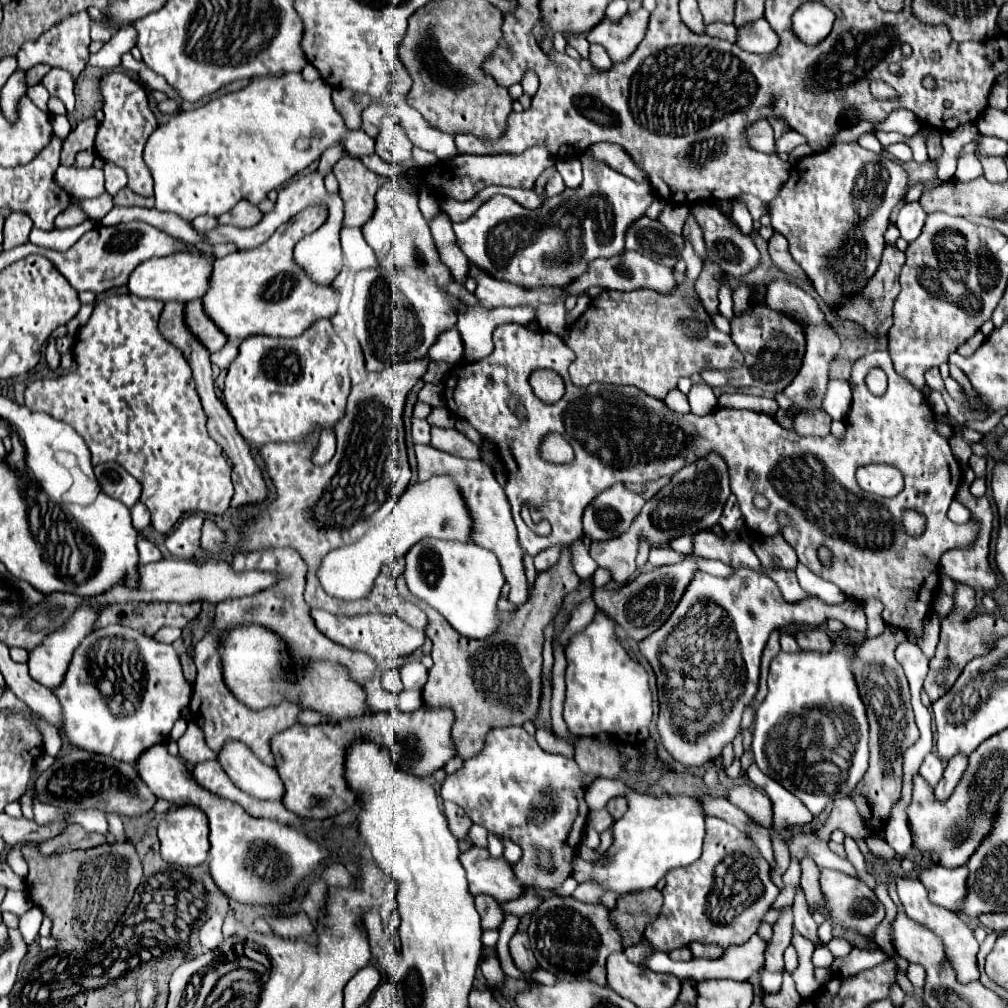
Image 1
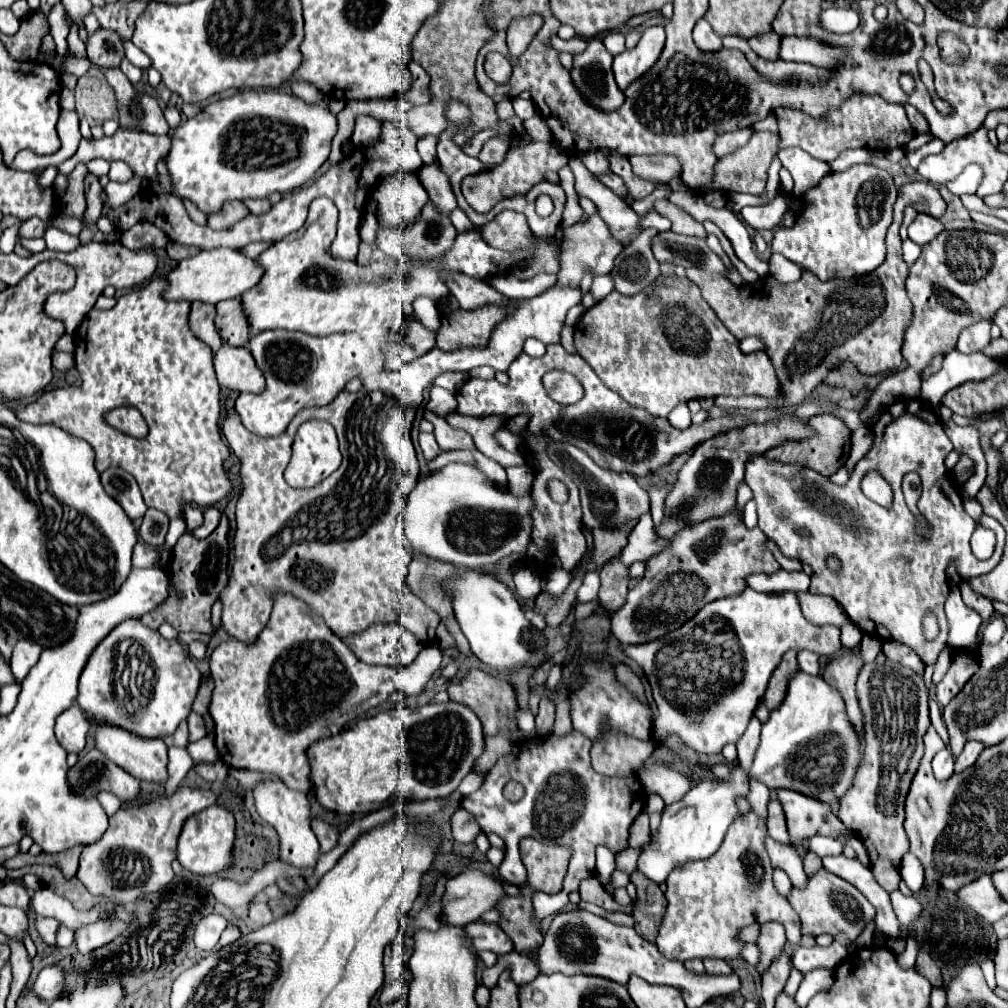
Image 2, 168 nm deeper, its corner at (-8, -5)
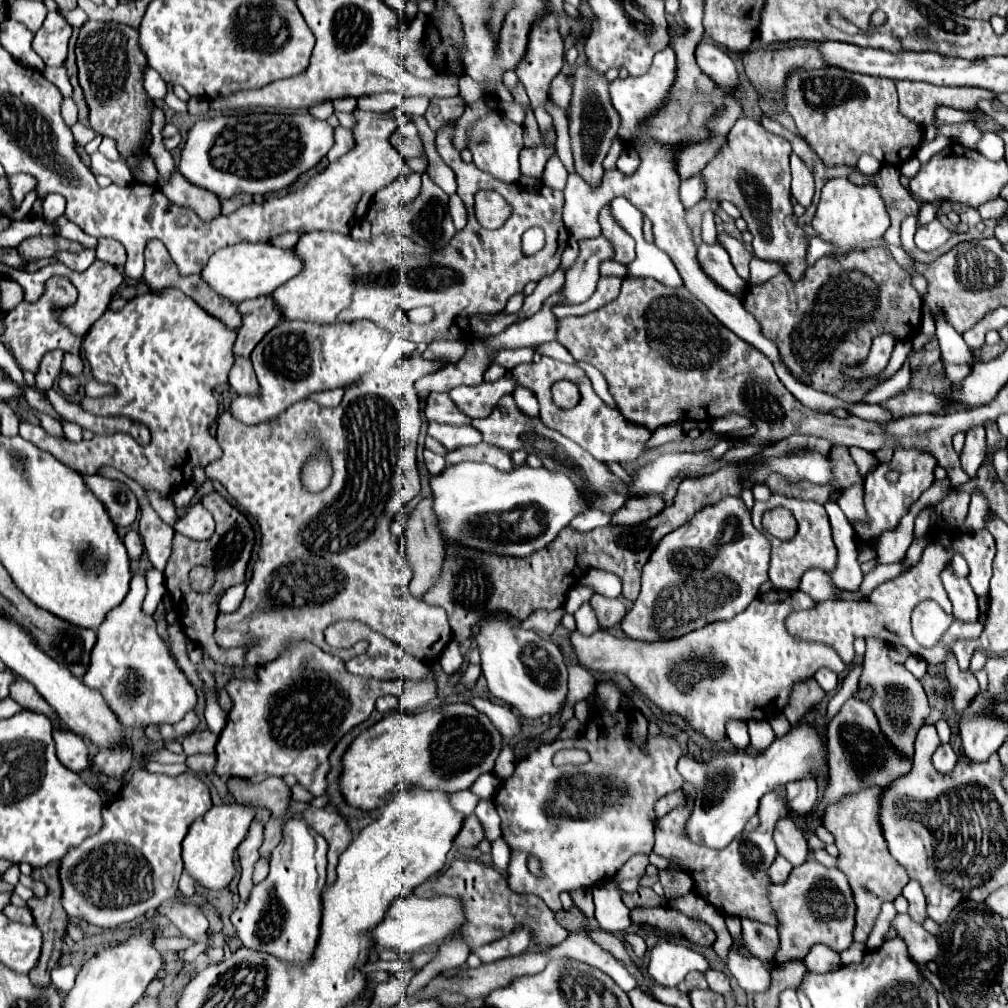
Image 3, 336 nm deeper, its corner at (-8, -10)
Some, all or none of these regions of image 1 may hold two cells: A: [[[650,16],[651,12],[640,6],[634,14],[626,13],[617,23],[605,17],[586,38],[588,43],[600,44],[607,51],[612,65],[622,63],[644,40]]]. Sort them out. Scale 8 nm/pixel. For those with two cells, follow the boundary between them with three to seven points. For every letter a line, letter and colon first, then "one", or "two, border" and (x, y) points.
A: one

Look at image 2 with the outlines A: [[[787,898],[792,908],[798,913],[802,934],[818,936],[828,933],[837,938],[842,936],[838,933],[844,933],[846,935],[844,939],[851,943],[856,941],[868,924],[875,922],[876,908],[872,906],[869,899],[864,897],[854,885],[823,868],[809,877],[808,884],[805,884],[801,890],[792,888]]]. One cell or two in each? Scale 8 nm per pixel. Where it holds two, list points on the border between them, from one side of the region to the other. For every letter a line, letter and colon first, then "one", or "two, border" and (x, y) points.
A: one

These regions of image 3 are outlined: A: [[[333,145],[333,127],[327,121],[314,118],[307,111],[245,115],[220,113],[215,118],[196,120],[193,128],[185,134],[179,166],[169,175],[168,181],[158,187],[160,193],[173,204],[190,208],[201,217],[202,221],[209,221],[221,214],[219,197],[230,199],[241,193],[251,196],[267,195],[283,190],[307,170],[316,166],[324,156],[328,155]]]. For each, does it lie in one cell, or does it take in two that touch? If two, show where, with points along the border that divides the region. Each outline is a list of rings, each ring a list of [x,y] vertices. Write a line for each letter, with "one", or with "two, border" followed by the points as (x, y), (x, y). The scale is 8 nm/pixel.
A: two, border (177, 168), (191, 183), (206, 188), (219, 196)

